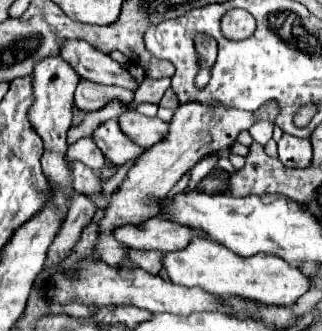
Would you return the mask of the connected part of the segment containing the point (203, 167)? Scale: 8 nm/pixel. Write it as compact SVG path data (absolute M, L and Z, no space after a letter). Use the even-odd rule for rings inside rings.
M210 155L201 159L191 170L191 177L188 186L183 192L191 192L196 189L198 182L206 177L215 168L218 161L217 155Z

